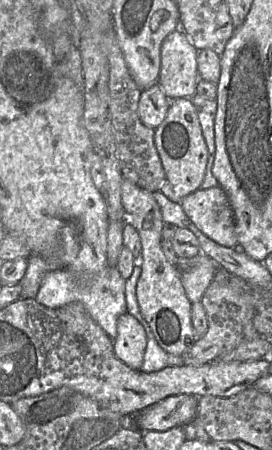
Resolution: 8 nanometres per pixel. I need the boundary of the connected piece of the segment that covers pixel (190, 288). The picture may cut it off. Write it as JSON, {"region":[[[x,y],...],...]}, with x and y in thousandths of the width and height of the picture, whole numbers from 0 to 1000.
{"region":[[[743,560],[695,576],[699,596],[662,604],[662,616],[684,658],[710,676],[739,669],[787,618],[801,589]]]}

